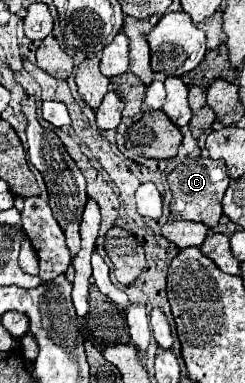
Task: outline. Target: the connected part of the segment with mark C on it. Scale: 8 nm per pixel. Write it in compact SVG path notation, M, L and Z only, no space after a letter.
M187 157L181 165L177 165L169 175L167 183L173 191L171 201L171 217L185 221L203 221L211 229L219 223L221 217L221 199L229 187L229 173L225 171L225 163L205 157Z

